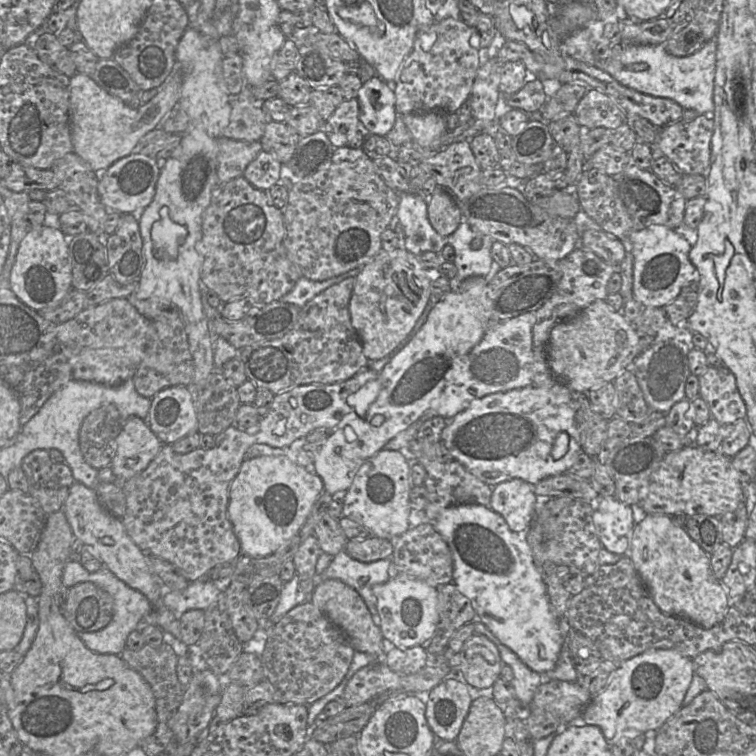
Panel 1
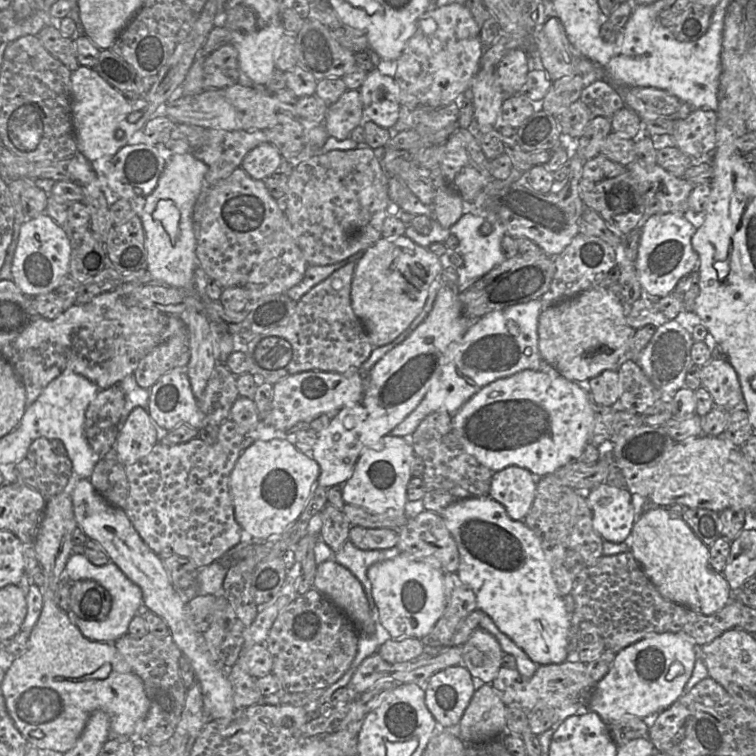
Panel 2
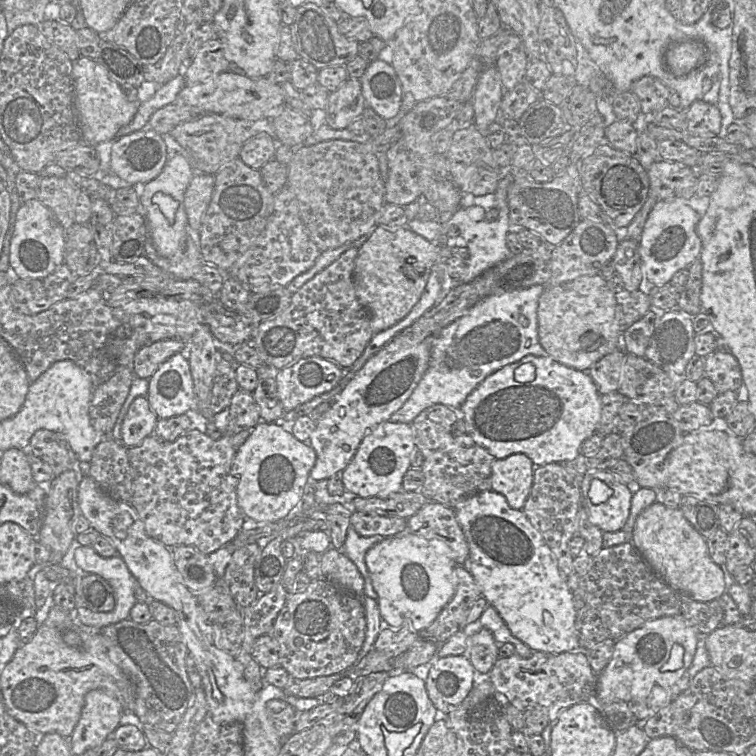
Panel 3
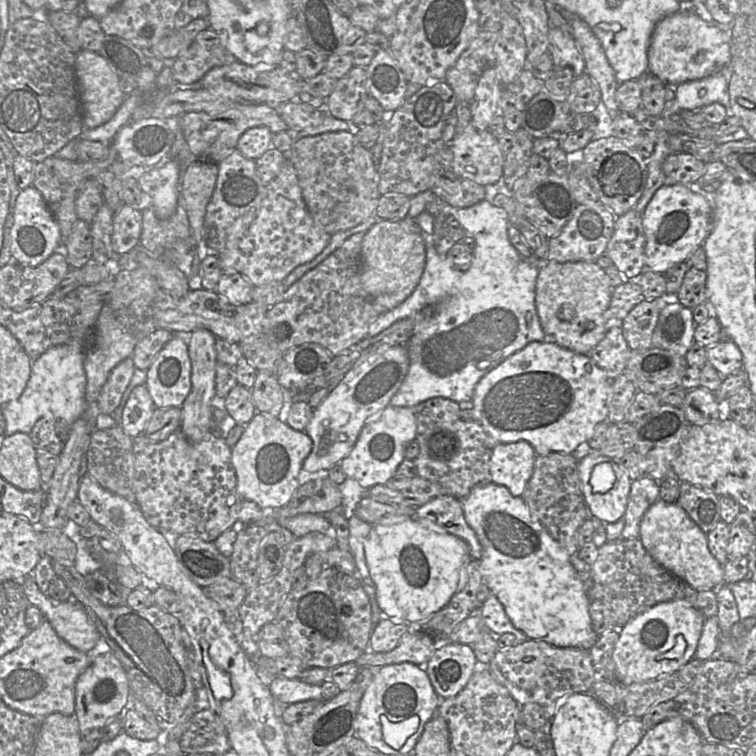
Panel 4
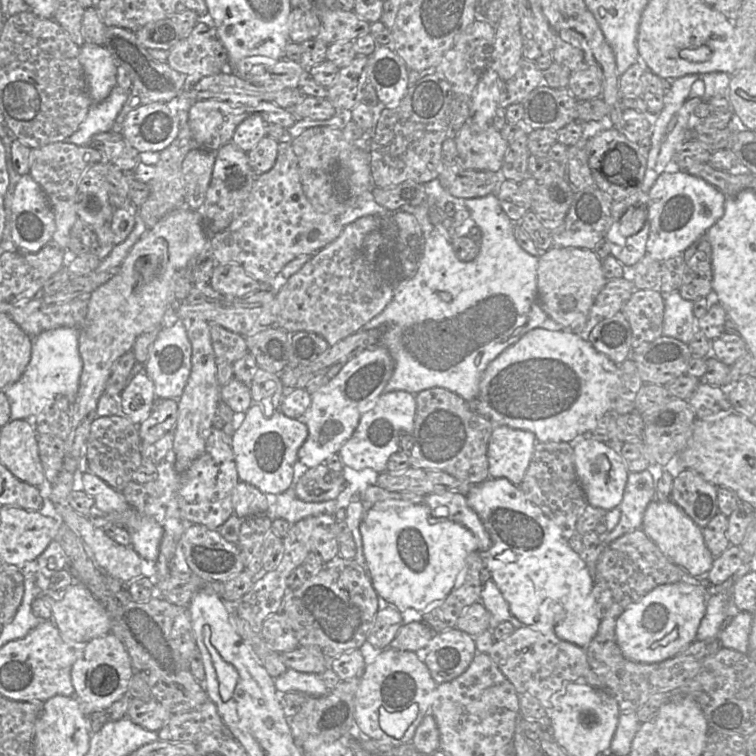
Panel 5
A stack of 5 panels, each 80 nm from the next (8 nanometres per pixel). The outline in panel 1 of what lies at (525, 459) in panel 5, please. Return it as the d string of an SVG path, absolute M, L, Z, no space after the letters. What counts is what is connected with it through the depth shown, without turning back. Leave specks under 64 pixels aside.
M515 478L493 487L491 509L503 517L510 530L526 533L535 519L536 500L534 486Z

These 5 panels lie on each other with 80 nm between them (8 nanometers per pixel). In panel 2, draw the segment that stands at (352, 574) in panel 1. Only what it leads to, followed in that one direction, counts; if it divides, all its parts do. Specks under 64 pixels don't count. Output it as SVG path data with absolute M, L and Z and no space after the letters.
M347 540L333 556L337 563L347 568L361 583L374 622L379 622L379 613L373 599L372 587L367 575L368 568L374 563L392 559L397 554L398 550L395 547L386 550L361 550L350 540Z

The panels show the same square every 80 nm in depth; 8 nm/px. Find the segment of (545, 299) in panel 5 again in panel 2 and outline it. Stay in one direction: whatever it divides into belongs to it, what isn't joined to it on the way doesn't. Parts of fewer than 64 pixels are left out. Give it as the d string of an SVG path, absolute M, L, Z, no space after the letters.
M607 287L593 288L581 293L573 299L553 305L543 310L538 319L538 345L543 360L564 378L580 384L588 383L590 379L598 376L605 370L618 370L625 359L631 358L629 351L634 333L635 330L627 323L623 304L608 290Z

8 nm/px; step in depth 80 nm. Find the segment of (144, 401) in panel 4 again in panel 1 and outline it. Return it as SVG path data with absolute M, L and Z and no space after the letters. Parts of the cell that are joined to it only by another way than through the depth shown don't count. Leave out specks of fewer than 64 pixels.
M129 417L117 437L111 472L116 479L125 482L144 471L162 445L147 421Z

